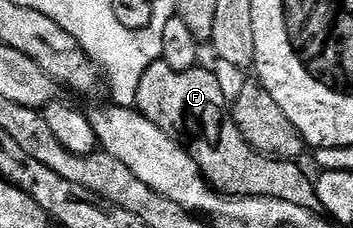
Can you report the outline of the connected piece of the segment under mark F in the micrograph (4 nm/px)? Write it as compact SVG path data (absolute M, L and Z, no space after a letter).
M158 59L145 70L141 78L141 86L137 86L137 98L133 102L134 107L149 122L153 122L165 134L169 134L174 140L179 141L182 148L191 153L193 162L203 172L207 183L216 192L222 192L225 196L264 196L265 198L277 198L281 202L293 202L293 206L301 206L305 210L315 212L320 207L316 192L316 181L306 176L293 160L277 160L274 156L263 156L254 152L245 142L241 130L237 130L235 121L232 120L228 108L229 102L225 94L221 94L221 85L218 84L214 71L210 67L196 66L189 70L173 70L163 59Z

